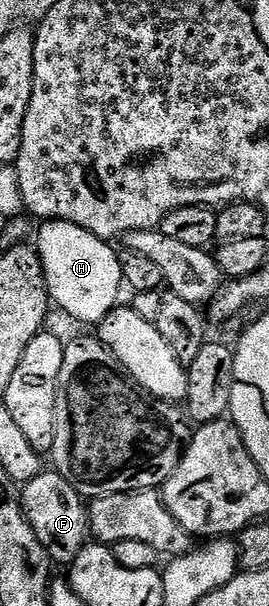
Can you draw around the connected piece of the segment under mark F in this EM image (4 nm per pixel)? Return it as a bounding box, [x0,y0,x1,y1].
[20,469,91,565]

